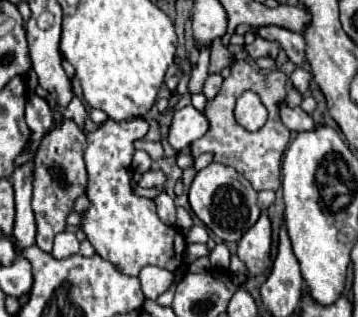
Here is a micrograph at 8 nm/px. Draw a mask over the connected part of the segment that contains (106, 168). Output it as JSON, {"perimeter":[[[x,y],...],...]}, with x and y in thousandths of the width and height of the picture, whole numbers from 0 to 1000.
{"perimeter":[[[394,369],[321,388],[293,382],[271,413],[243,420],[237,521],[249,546],[243,621],[254,653],[232,672],[226,722],[243,735],[243,754],[265,792],[332,842],[349,868],[388,868],[405,836],[433,836],[466,855],[494,855],[517,830],[522,760],[517,741],[444,697],[433,672],[433,640],[411,621],[383,621],[366,603],[366,502],[377,483],[372,445],[411,426],[416,388]]]}

